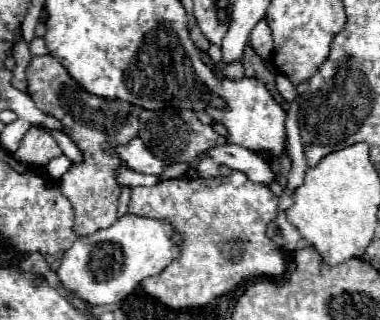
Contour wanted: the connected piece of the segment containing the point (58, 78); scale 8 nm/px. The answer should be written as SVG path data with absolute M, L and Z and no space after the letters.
M51 55L31 59L31 65L27 67L27 83L35 105L63 121L67 129L65 133L85 153L85 161L73 163L71 169L59 179L59 185L63 185L63 195L75 205L75 233L83 237L111 227L117 221L117 199L121 193L121 185L115 181L115 169L123 165L111 149L115 145L125 145L137 135L139 119L133 105L127 105L125 101L107 101L79 89L65 67Z

